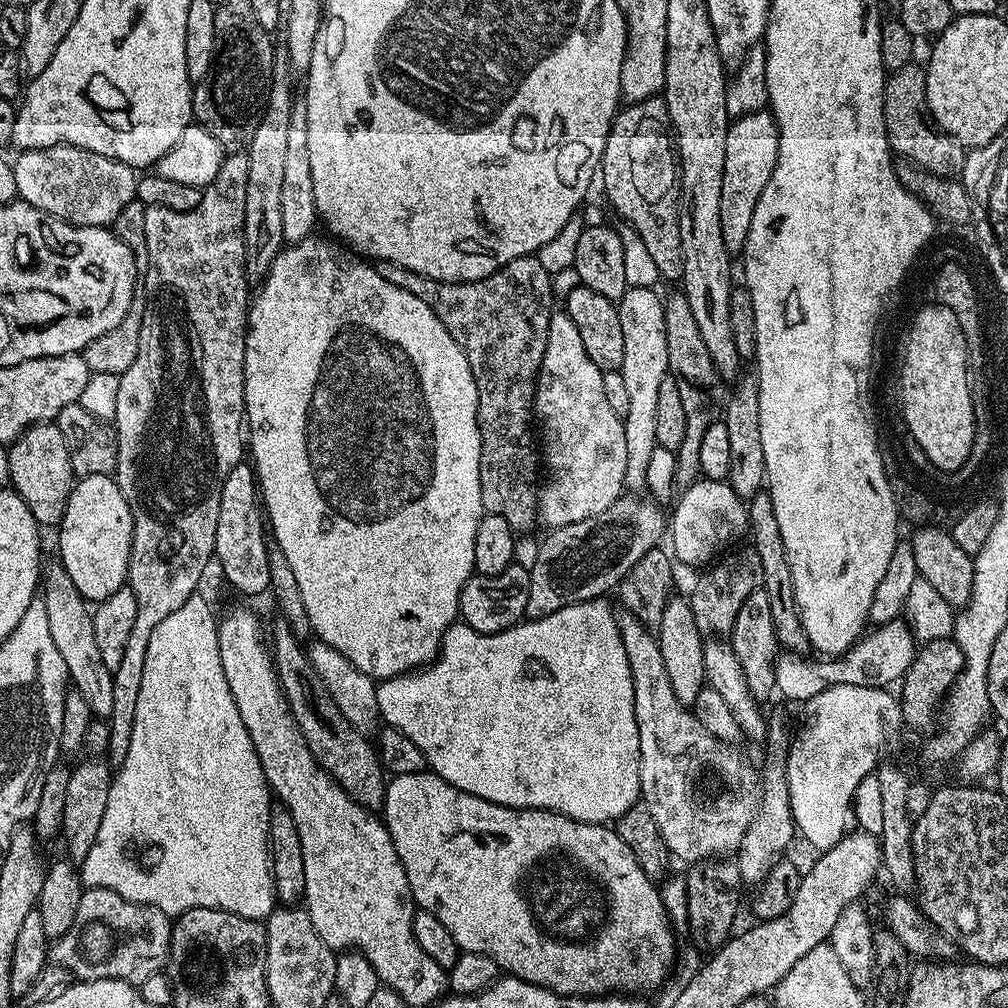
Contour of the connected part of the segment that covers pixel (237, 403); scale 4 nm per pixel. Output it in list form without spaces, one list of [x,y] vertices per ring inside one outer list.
[[[236,150],[231,154],[225,155],[222,162],[222,170],[218,170],[218,178],[214,178],[214,182],[203,189],[204,197],[202,202],[198,202],[198,206],[189,212],[179,212],[178,210],[166,210],[165,208],[148,208],[146,210],[146,246],[148,247],[148,263],[142,272],[142,296],[144,292],[144,301],[142,307],[142,338],[138,342],[138,354],[134,357],[134,362],[130,366],[130,370],[126,370],[120,378],[118,386],[118,406],[114,417],[114,435],[116,438],[116,471],[114,473],[118,482],[118,490],[122,490],[122,495],[126,498],[126,502],[130,506],[130,514],[134,518],[134,538],[132,539],[132,549],[130,550],[130,562],[128,563],[127,587],[132,589],[134,598],[138,598],[138,618],[134,618],[134,630],[130,630],[130,639],[126,642],[126,650],[122,654],[122,662],[118,662],[118,666],[112,674],[114,682],[114,710],[110,710],[110,714],[106,717],[108,729],[110,730],[110,742],[108,743],[107,759],[113,765],[119,766],[122,762],[126,762],[126,754],[130,751],[130,734],[134,734],[134,713],[138,707],[138,693],[142,690],[142,669],[146,667],[146,646],[150,646],[150,634],[154,634],[154,626],[158,626],[158,622],[163,622],[170,614],[174,614],[174,610],[178,610],[178,606],[182,606],[182,602],[186,602],[186,598],[197,595],[200,579],[204,576],[204,571],[211,565],[214,560],[216,550],[216,535],[218,534],[218,506],[222,506],[222,486],[226,482],[226,478],[230,474],[230,470],[234,470],[234,466],[238,466],[246,456],[246,417],[244,414],[244,339],[248,333],[248,310],[250,307],[250,292],[248,289],[250,283],[247,278],[246,270],[246,246],[243,245],[243,222],[245,221],[246,209],[246,188],[249,181],[250,162],[247,155],[243,151]]]

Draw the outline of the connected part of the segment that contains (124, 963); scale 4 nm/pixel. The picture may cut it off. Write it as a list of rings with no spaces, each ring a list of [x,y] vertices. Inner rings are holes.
[[[106,887],[87,888],[78,915],[62,938],[51,941],[51,963],[72,972],[77,981],[125,980],[142,985],[167,963],[172,920],[149,904],[135,904]]]

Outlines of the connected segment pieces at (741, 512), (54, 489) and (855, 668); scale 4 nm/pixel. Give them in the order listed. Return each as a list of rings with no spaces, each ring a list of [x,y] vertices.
[[[700,478],[694,483],[681,496],[673,518],[671,515],[670,540],[672,536],[672,552],[679,563],[700,568],[709,565],[729,543],[747,533],[748,508],[745,499],[727,481]]]
[[[54,422],[33,424],[12,443],[8,448],[8,479],[12,491],[30,506],[30,512],[41,526],[59,525],[72,493],[74,473],[66,438],[62,438],[62,430]]]
[[[902,618],[877,625],[857,641],[855,647],[837,658],[810,659],[810,667],[816,668],[818,682],[823,688],[832,685],[852,684],[874,688],[888,688],[903,679],[906,670],[918,651],[918,642],[912,633],[911,625]]]

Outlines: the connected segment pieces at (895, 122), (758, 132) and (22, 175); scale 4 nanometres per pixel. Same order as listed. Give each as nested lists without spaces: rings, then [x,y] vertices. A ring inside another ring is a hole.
[[[913,62],[902,66],[887,77],[884,85],[884,121],[888,131],[888,146],[907,163],[939,176],[963,177],[964,163],[969,153],[965,145],[937,124],[928,109],[927,71]]]
[[[771,111],[746,112],[729,123],[726,166],[722,176],[722,240],[729,253],[743,253],[750,234],[750,222],[754,222],[754,206],[758,206],[758,198],[762,198],[762,190],[766,190],[778,161],[780,128]]]
[[[59,144],[49,148],[30,148],[19,153],[12,169],[18,181],[18,197],[23,203],[42,210],[47,216],[65,220],[77,228],[106,228],[115,225],[118,214],[126,210],[130,201],[136,199],[137,169],[126,166],[114,158],[102,158],[90,150]]]

